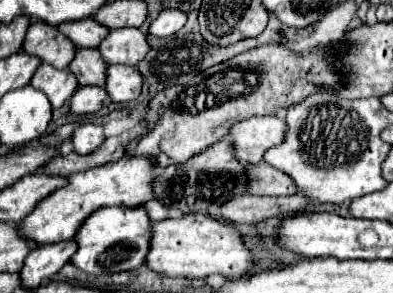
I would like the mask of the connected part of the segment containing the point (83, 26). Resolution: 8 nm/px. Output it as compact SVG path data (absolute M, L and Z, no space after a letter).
M88 17L82 21L72 21L72 23L62 23L58 27L66 37L74 41L76 47L98 47L102 39L110 33L108 27L100 25L96 19Z

